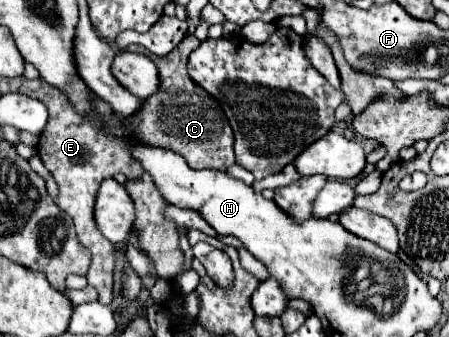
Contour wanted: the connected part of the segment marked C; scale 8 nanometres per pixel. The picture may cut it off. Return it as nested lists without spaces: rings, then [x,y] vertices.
[[[186,33],[186,37],[172,53],[168,53],[166,57],[156,57],[160,89],[154,95],[150,95],[134,115],[122,117],[122,119],[130,123],[128,125],[132,127],[130,133],[134,133],[130,137],[134,137],[136,143],[142,143],[146,147],[170,149],[182,155],[192,169],[226,171],[230,165],[236,163],[232,127],[220,103],[202,87],[198,87],[188,77],[188,71],[186,71],[188,55],[198,45],[200,45],[200,39],[196,39],[192,33]]]

